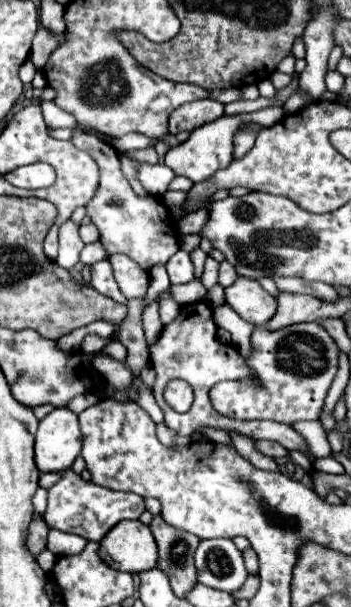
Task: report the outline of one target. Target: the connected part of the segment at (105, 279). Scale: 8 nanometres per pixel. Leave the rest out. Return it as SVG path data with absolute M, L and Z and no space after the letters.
M103 260L103 262L95 262L91 266L91 286L101 292L103 296L109 296L113 298L115 302L119 304L127 304L127 298L121 294L115 278L113 278L113 272L111 272L111 264L109 260Z

